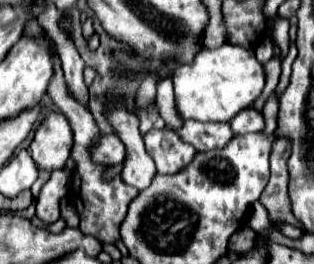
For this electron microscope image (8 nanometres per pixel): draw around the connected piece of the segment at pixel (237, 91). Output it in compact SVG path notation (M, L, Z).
M223 44L215 50L203 50L193 64L179 64L173 72L175 108L183 118L201 122L229 122L239 110L251 106L265 88L265 68L253 50Z

